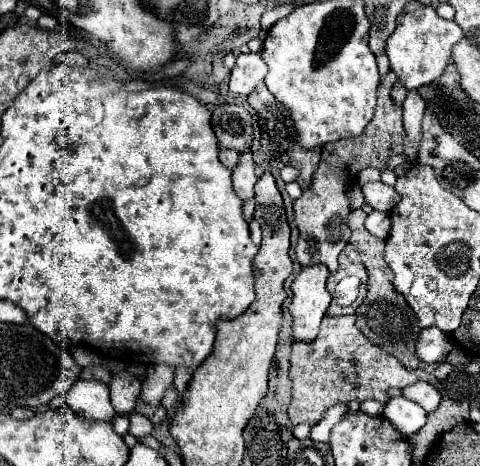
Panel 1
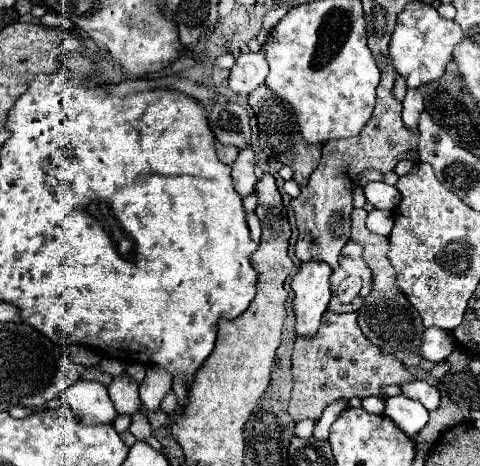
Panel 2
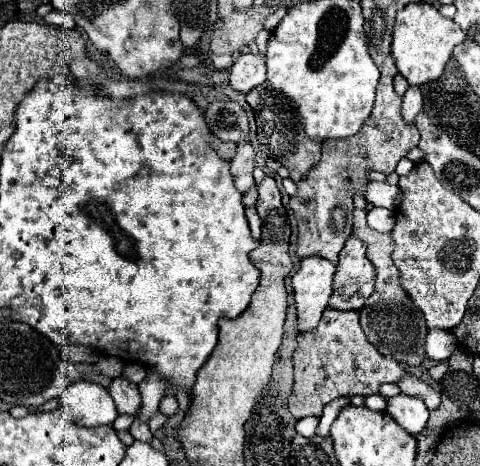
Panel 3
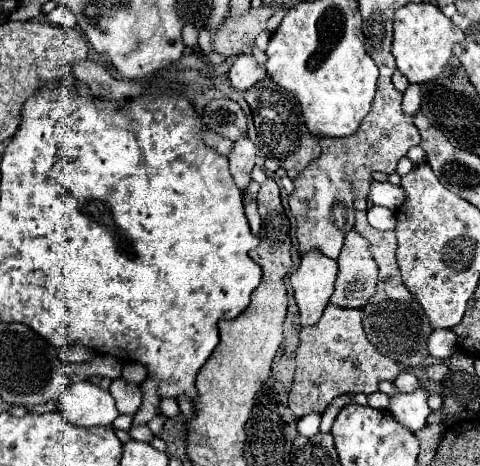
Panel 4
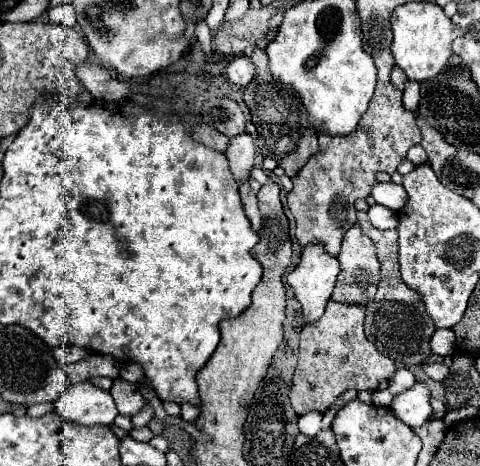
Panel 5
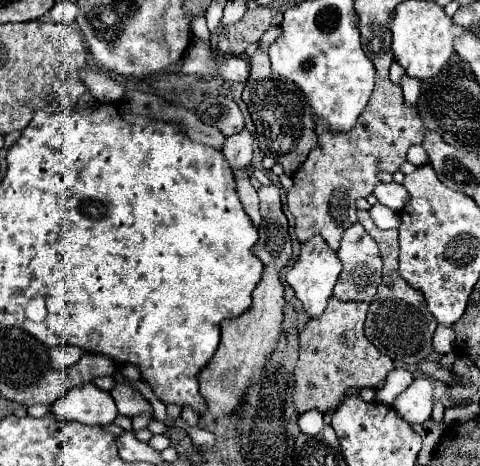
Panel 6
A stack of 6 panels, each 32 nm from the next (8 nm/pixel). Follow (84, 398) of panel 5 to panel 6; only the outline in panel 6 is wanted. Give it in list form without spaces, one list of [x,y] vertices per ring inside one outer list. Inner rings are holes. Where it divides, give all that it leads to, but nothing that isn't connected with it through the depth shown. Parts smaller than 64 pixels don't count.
[[[94,384],[72,388],[52,406],[52,416],[58,422],[80,422],[88,426],[106,426],[118,416],[114,398],[110,392],[100,390]]]

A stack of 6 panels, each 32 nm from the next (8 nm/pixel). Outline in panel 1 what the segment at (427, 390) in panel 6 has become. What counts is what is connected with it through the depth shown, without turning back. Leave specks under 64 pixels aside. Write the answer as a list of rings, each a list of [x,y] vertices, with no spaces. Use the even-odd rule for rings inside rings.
[[[396,396],[396,398],[388,400],[388,404],[384,408],[384,418],[388,418],[400,434],[410,436],[426,424],[428,414],[416,402],[408,400],[404,396]]]

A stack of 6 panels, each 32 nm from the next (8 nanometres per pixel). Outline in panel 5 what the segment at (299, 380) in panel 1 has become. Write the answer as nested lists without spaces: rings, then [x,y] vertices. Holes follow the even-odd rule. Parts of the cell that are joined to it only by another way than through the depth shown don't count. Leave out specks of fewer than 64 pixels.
[[[328,300],[326,312],[320,320],[306,324],[300,332],[300,354],[294,372],[294,386],[290,392],[292,408],[298,416],[312,410],[326,412],[336,404],[338,396],[350,388],[354,390],[378,390],[380,380],[388,380],[396,372],[394,362],[380,354],[372,342],[364,336],[364,304],[340,304]]]

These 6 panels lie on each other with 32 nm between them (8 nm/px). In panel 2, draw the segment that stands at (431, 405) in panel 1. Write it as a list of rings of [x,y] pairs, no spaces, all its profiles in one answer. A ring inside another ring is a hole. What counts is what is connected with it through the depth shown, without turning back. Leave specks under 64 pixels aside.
[[[412,380],[402,384],[402,394],[414,400],[420,400],[426,406],[426,410],[436,410],[440,404],[440,392],[424,380]]]

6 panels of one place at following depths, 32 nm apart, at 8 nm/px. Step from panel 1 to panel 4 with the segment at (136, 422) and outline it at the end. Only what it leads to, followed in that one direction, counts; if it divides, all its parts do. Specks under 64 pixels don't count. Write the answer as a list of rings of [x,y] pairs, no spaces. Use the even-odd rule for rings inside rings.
[[[132,426],[130,432],[128,432],[134,440],[140,440],[140,442],[150,442],[154,438],[154,434],[150,432],[148,426]]]

